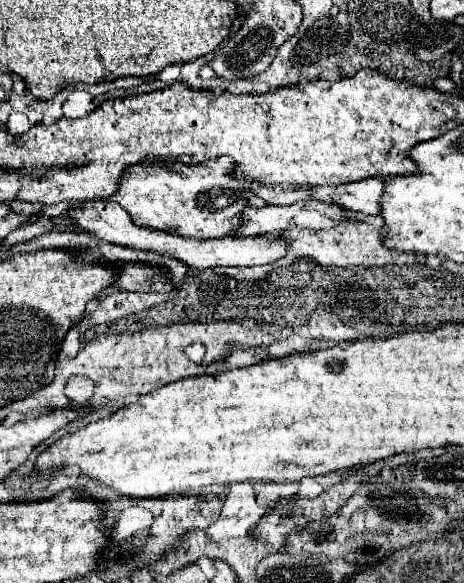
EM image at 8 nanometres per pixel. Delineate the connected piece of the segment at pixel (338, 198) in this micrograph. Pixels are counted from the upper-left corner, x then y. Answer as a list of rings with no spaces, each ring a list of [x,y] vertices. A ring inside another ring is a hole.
[[[365,178],[361,182],[349,182],[345,186],[339,186],[331,198],[331,202],[351,210],[361,212],[365,216],[379,214],[381,212],[381,194],[383,194],[385,182],[381,178]]]

